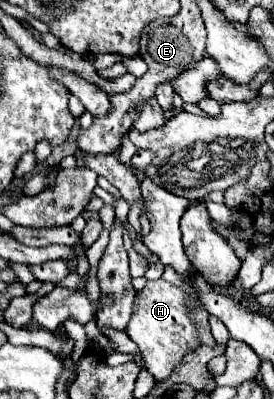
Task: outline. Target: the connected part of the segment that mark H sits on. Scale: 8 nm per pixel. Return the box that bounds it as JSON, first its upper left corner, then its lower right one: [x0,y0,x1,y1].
[128,280,216,380]

